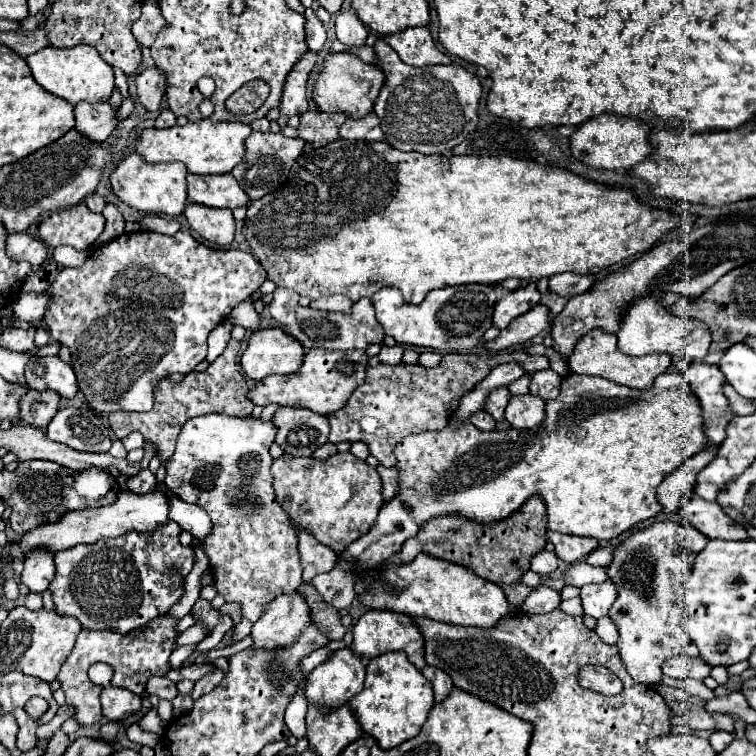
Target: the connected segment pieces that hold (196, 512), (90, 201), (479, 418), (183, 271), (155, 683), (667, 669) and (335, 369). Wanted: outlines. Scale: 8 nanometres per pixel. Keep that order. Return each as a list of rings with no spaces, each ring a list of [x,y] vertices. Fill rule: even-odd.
[[[170,496],[170,520],[178,522],[182,530],[188,530],[198,540],[204,540],[214,526],[210,516],[202,508],[178,500],[176,496]]]
[[[90,194],[90,196],[86,196],[84,204],[86,204],[88,210],[92,210],[92,212],[102,212],[102,210],[106,208],[106,200],[104,200],[100,194]]]
[[[480,412],[474,416],[472,424],[478,428],[478,430],[494,430],[496,428],[496,422],[494,418],[488,414],[488,412]]]
[[[180,228],[174,236],[166,236],[166,234],[158,234],[158,232],[146,232],[146,230],[134,232],[134,234],[128,234],[128,236],[122,234],[122,236],[114,238],[110,244],[98,248],[96,258],[90,256],[80,268],[64,268],[56,276],[56,282],[48,288],[48,292],[54,296],[54,300],[48,308],[48,330],[50,330],[50,336],[54,340],[58,340],[60,344],[70,348],[72,368],[74,368],[76,378],[78,378],[78,388],[84,392],[90,408],[94,408],[98,412],[116,412],[116,410],[148,412],[152,408],[156,384],[172,372],[192,372],[202,360],[206,360],[206,338],[208,338],[208,334],[222,322],[222,318],[226,320],[230,316],[230,312],[240,302],[250,298],[250,294],[256,292],[264,280],[266,280],[266,272],[250,252],[232,250],[232,248],[230,250],[208,248],[202,242],[198,242],[188,232],[188,228]]]
[[[150,676],[150,680],[146,682],[146,692],[156,694],[156,696],[166,698],[166,700],[172,700],[178,694],[176,684],[170,682],[166,676]]]
[[[684,654],[666,660],[666,664],[662,666],[664,676],[672,676],[672,678],[704,680],[710,674],[710,670],[712,670],[712,666],[708,662],[704,662],[700,656],[690,658],[690,656],[684,656]]]
[[[312,348],[304,356],[304,364],[300,366],[300,372],[288,374],[288,376],[270,376],[266,380],[256,382],[250,388],[250,400],[258,406],[266,406],[266,402],[276,402],[280,406],[304,406],[318,414],[328,416],[330,412],[336,412],[348,402],[348,396],[366,380],[366,364],[368,356],[364,350],[344,350],[344,352],[332,352],[322,348]]]

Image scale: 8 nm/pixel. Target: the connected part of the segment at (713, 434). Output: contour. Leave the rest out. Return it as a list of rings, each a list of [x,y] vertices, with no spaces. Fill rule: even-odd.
[[[692,362],[686,370],[686,378],[706,414],[706,436],[710,440],[708,446],[722,444],[722,440],[726,438],[726,426],[734,418],[734,412],[730,410],[728,400],[722,394],[726,376],[722,376],[718,364]]]

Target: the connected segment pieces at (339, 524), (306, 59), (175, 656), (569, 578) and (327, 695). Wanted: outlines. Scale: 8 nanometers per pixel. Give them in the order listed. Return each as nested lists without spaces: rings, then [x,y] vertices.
[[[350,452],[330,456],[326,460],[294,458],[282,454],[272,462],[274,492],[278,504],[292,516],[302,528],[310,530],[318,542],[342,552],[354,540],[364,536],[376,522],[382,508],[382,478],[366,460],[352,456]]]
[[[308,52],[302,56],[302,60],[292,68],[290,76],[286,78],[286,90],[282,92],[282,118],[290,118],[294,114],[304,114],[308,110],[308,98],[306,98],[306,82],[310,72],[316,66],[316,54]]]
[[[194,646],[176,648],[176,650],[172,652],[172,656],[170,656],[170,670],[178,670],[178,668],[184,664],[184,660],[186,660],[192,652],[194,652]]]
[[[576,562],[562,576],[566,586],[576,586],[576,588],[582,588],[582,586],[594,584],[594,582],[602,582],[606,578],[608,576],[606,576],[604,568],[594,568],[590,564],[586,564],[586,562]]]
[[[340,648],[310,672],[306,698],[308,702],[328,706],[326,712],[338,708],[362,690],[364,674],[366,662],[350,652],[350,648]]]

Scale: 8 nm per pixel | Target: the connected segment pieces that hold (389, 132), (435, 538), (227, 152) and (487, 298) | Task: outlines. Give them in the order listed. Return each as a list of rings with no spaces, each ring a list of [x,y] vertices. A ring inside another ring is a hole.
[[[378,38],[374,44],[376,66],[384,70],[386,82],[376,98],[374,112],[380,118],[384,140],[402,152],[444,154],[458,146],[478,126],[478,102],[482,86],[476,74],[462,66],[408,66]]]
[[[540,496],[528,498],[514,514],[490,524],[480,524],[472,518],[466,520],[466,516],[460,514],[436,516],[434,520],[428,520],[412,540],[404,542],[400,560],[412,562],[418,552],[428,552],[436,558],[460,564],[494,584],[516,584],[522,572],[530,568],[530,556],[544,550],[546,524],[546,504]]]
[[[210,118],[188,122],[186,126],[172,126],[166,130],[148,128],[142,132],[136,152],[142,154],[148,162],[174,162],[180,160],[186,164],[192,174],[226,174],[246,154],[246,138],[252,134],[252,128],[244,122],[212,122]]]
[[[466,284],[432,290],[422,304],[406,304],[396,288],[378,290],[372,298],[376,318],[384,332],[398,344],[426,346],[440,352],[464,352],[474,348],[484,332],[492,326],[492,312],[496,304],[496,292],[488,284]]]

